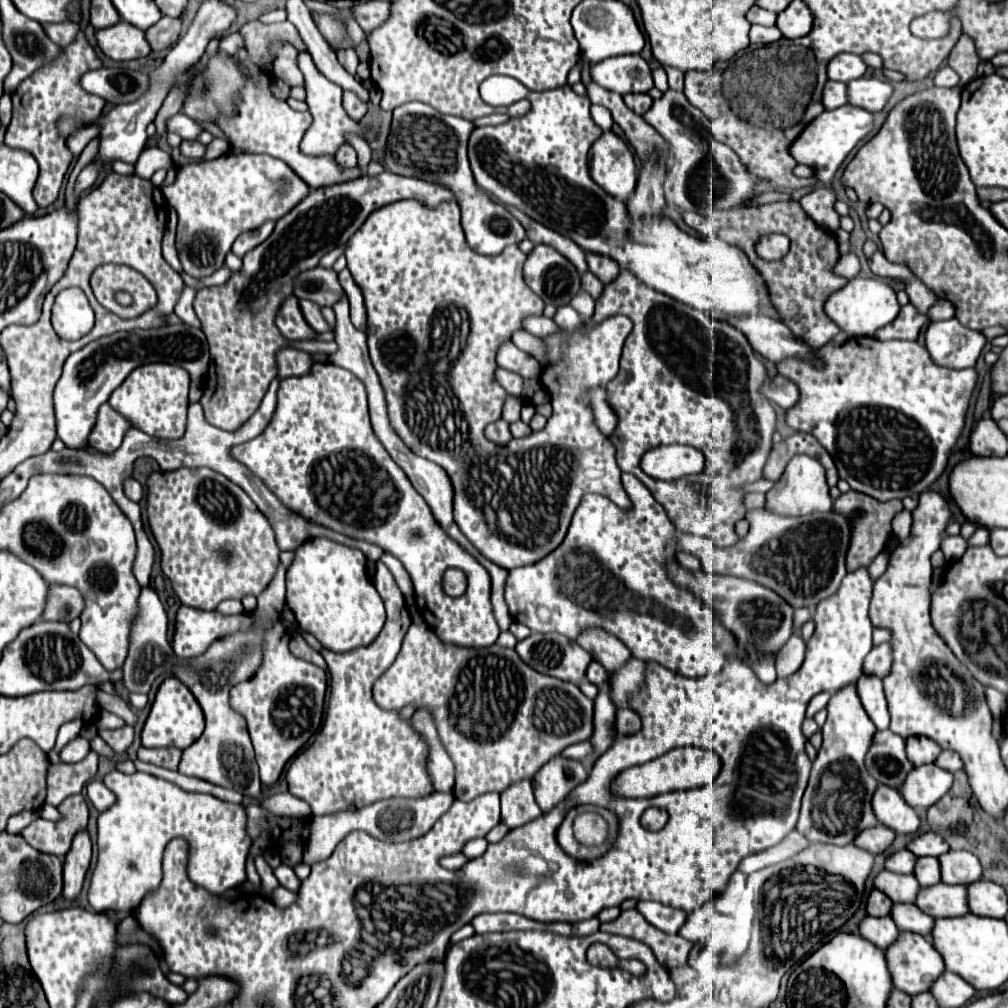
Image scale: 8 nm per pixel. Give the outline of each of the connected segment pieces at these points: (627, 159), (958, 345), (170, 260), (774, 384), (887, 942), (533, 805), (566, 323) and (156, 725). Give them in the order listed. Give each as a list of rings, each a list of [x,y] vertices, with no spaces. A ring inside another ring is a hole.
[[[603,132],[603,136],[593,144],[589,152],[589,174],[591,178],[613,198],[627,202],[637,184],[637,166],[627,144],[613,132]]]
[[[957,318],[931,322],[925,332],[925,346],[939,366],[947,368],[973,368],[987,336],[963,326]]]
[[[171,210],[169,218],[167,218],[167,230],[165,230],[165,236],[163,236],[163,258],[167,260],[167,264],[173,270],[183,272],[181,262],[177,258],[177,248],[175,248],[175,226],[177,226],[177,216],[175,216],[175,210]]]
[[[775,376],[767,380],[767,386],[763,388],[763,394],[767,394],[769,400],[777,402],[783,410],[793,408],[799,402],[799,388],[795,386],[795,382],[791,382],[785,376]]]
[[[867,916],[859,924],[859,934],[873,942],[875,946],[879,946],[881,950],[887,950],[887,946],[891,946],[899,938],[899,928],[895,926],[891,916],[885,918]]]
[[[521,780],[509,786],[501,794],[501,822],[509,828],[517,828],[539,818],[543,812],[533,798],[533,788],[529,780]]]
[[[569,304],[559,306],[557,312],[555,312],[555,316],[553,316],[553,320],[555,320],[557,326],[561,326],[561,328],[565,328],[565,330],[575,330],[575,328],[581,324],[581,316],[579,316],[579,314],[575,312],[575,308],[569,306]]]
[[[171,676],[159,686],[159,692],[151,706],[151,714],[149,714],[143,734],[141,734],[141,742],[147,748],[177,746],[183,750],[183,748],[191,746],[203,734],[203,728],[205,728],[205,718],[203,718],[203,710],[199,706],[199,702],[195,700],[191,690],[181,680]]]

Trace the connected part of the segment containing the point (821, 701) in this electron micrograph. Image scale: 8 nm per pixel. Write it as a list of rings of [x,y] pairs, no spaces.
[[[821,692],[815,698],[811,698],[809,706],[807,706],[807,718],[813,718],[819,710],[823,710],[827,706],[827,702],[829,702],[829,694],[827,692]]]

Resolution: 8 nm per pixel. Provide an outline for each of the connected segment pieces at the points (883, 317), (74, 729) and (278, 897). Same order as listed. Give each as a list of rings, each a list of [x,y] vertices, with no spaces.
[[[853,278],[847,286],[837,290],[827,300],[825,310],[843,332],[857,338],[857,336],[873,336],[879,328],[893,322],[897,318],[901,306],[897,302],[895,290],[881,278]]]
[[[73,720],[73,722],[63,724],[61,730],[59,730],[59,736],[57,736],[57,742],[55,742],[55,748],[53,748],[53,750],[59,754],[73,738],[79,736],[81,728],[83,728],[83,722],[81,722],[81,720]]]
[[[283,886],[273,892],[273,902],[275,902],[279,908],[287,908],[287,906],[291,906],[295,900],[297,900],[297,892],[285,890]]]

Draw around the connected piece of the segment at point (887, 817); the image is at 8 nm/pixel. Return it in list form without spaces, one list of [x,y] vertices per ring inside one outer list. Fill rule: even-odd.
[[[879,786],[873,806],[879,822],[899,834],[915,834],[921,826],[919,814],[903,800],[899,790],[891,786]]]

